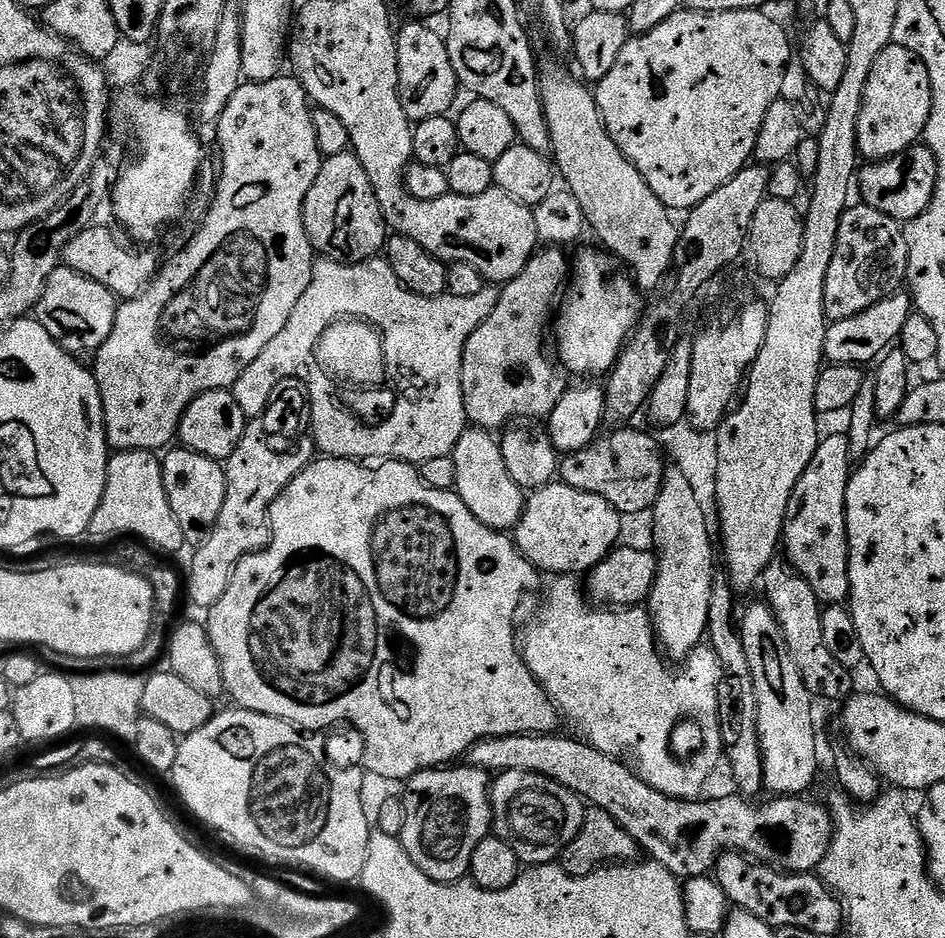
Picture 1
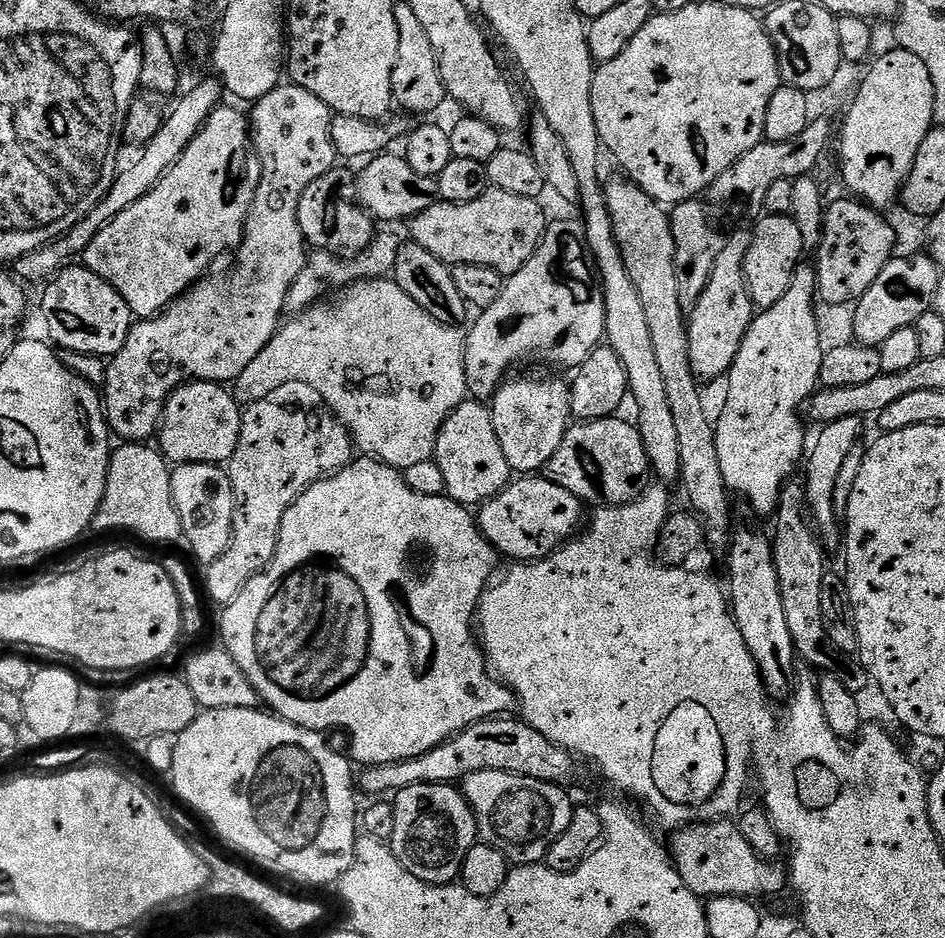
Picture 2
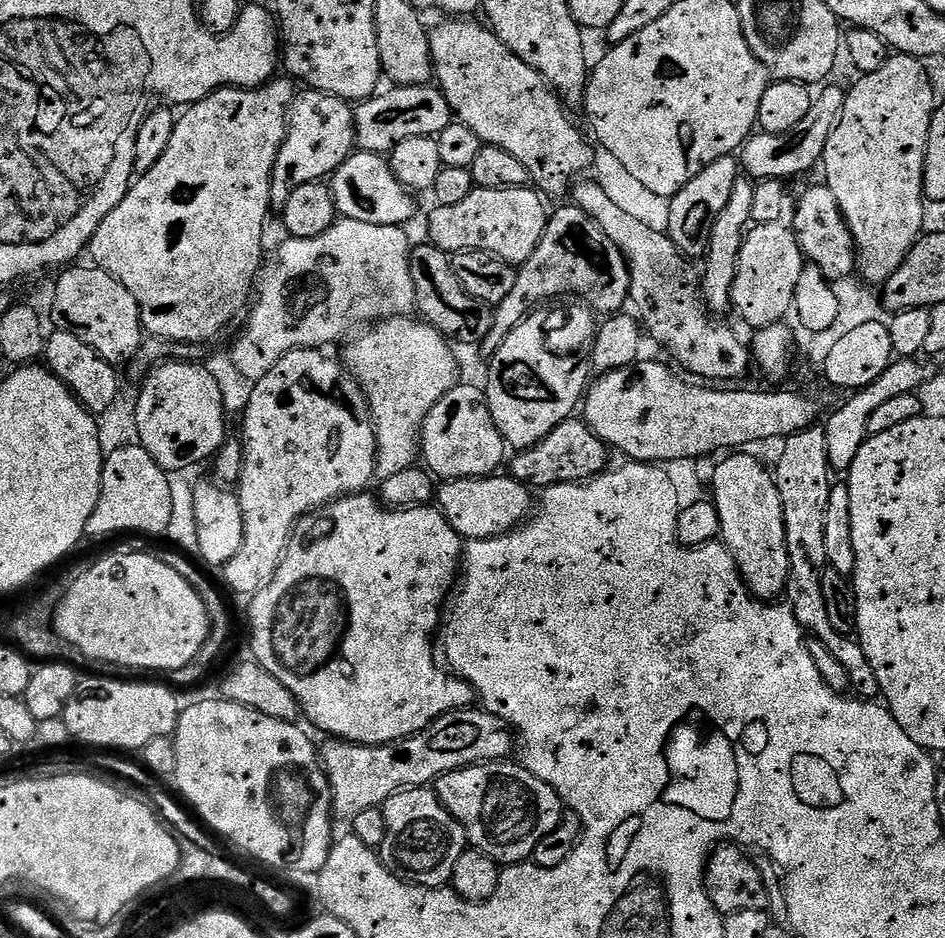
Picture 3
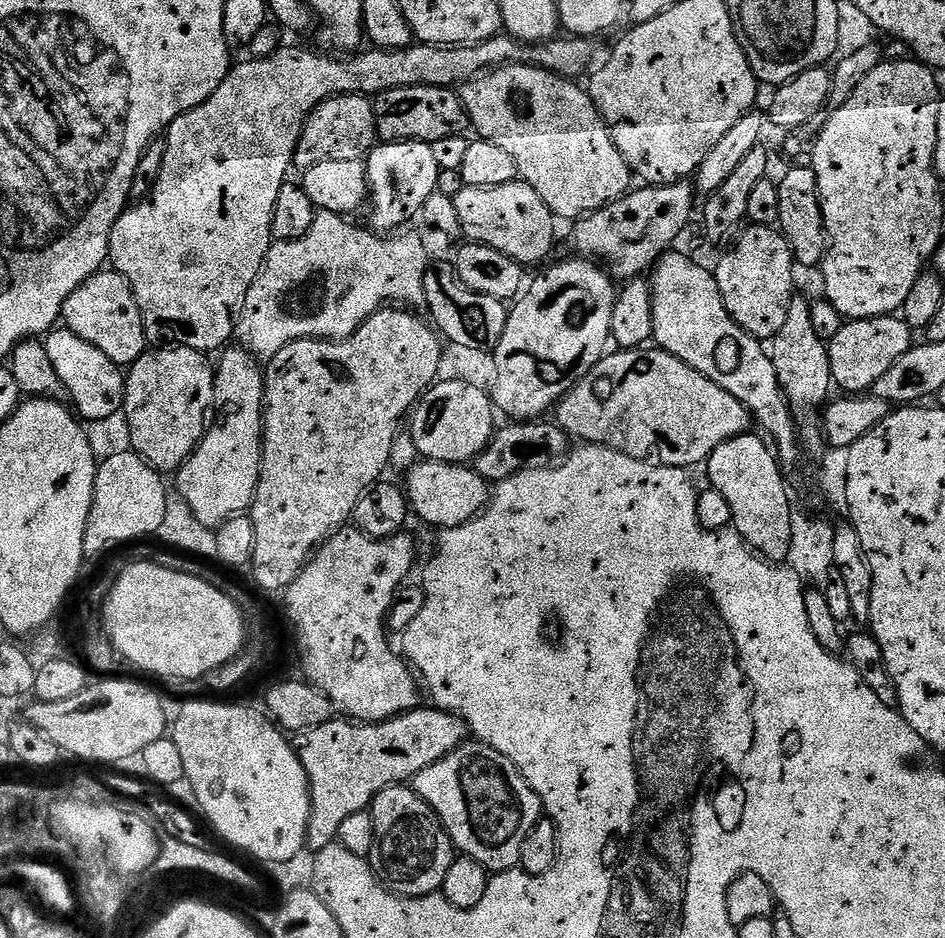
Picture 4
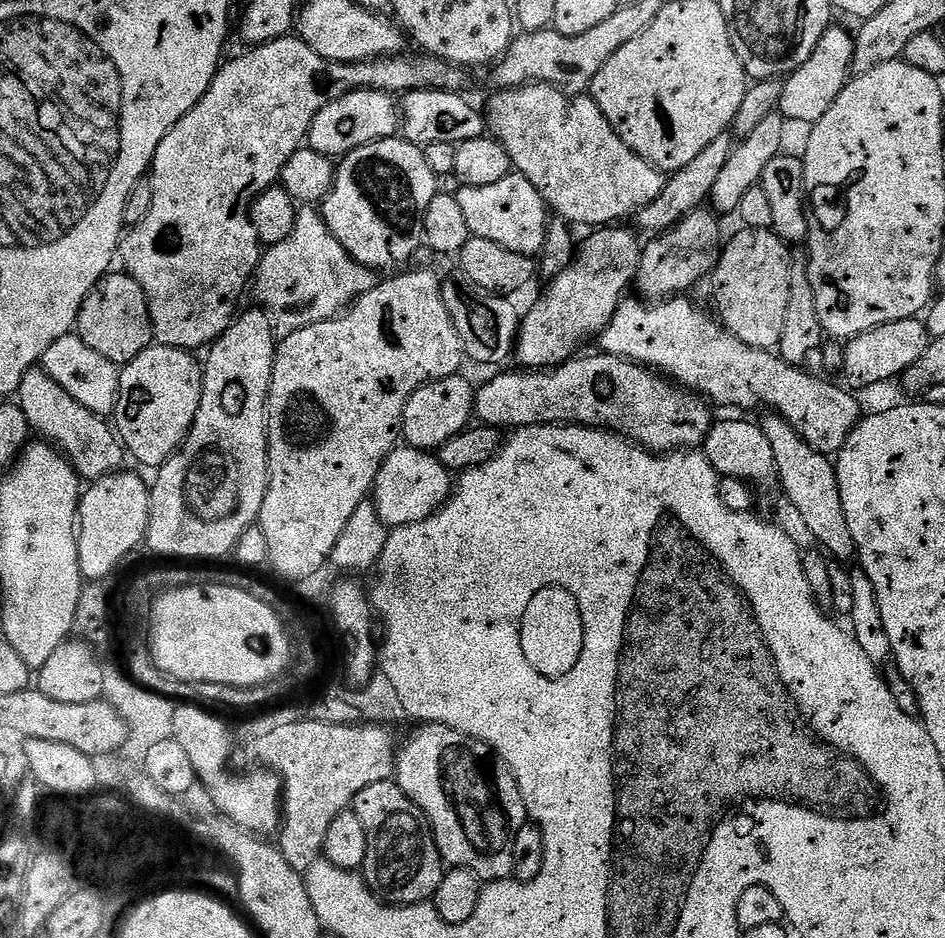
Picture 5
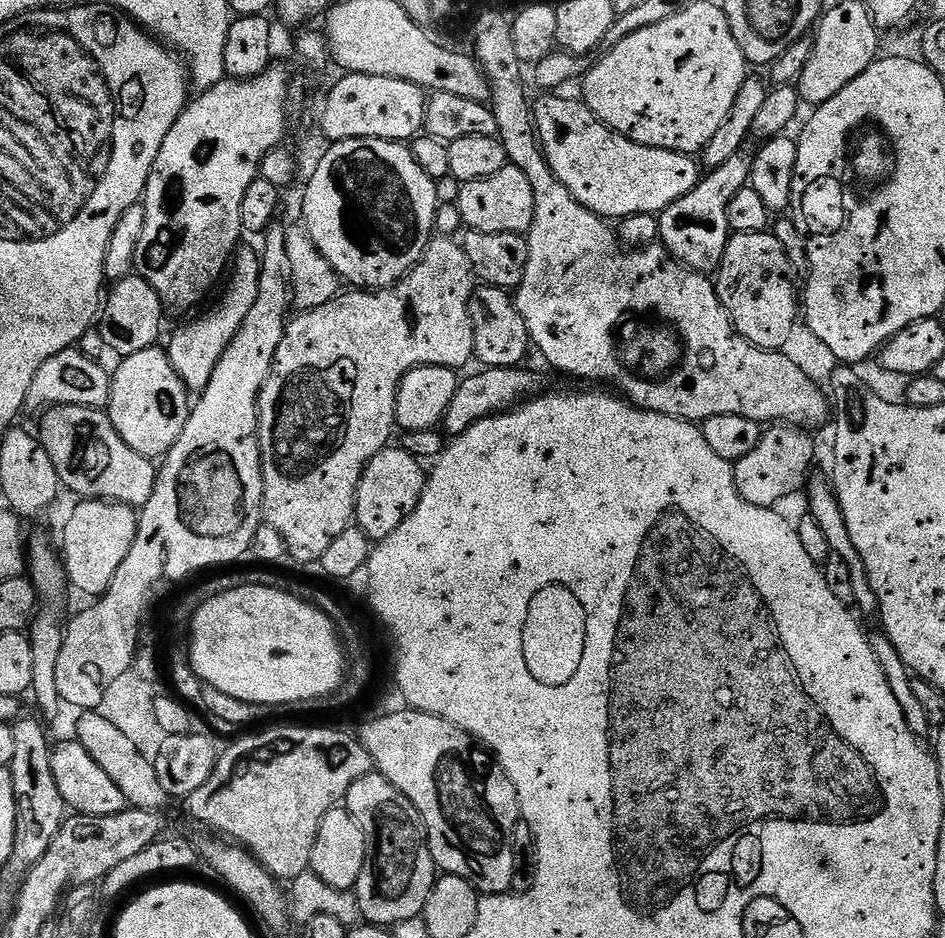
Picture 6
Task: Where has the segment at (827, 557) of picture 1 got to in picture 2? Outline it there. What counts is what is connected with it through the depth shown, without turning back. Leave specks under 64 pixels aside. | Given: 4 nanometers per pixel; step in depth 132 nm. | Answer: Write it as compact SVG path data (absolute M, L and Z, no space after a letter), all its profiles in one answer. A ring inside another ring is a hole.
M847 416L838 418L838 422L830 422L819 429L816 441L811 441L810 451L806 456L806 467L803 469L804 496L808 499L808 510L819 535L825 541L837 539L836 519L838 513L834 506L834 485L838 483L838 473L842 471L842 465L846 462L846 457L850 450L854 450L861 443L860 435L864 432L865 421L859 416Z

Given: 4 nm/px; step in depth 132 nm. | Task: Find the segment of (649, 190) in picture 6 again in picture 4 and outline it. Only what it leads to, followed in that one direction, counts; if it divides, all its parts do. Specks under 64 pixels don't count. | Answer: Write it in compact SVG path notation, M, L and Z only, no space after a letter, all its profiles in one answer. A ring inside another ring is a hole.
M513 62L463 85L458 92L474 132L476 128L475 135L506 150L506 154L514 158L514 166L518 166L519 179L538 190L538 198L546 202L553 216L567 222L589 216L612 201L627 196L634 181L634 173L626 158L618 154L618 146L614 146L612 135L604 125L595 102L583 87L579 88L576 84L579 83L541 68L533 68L530 64Z

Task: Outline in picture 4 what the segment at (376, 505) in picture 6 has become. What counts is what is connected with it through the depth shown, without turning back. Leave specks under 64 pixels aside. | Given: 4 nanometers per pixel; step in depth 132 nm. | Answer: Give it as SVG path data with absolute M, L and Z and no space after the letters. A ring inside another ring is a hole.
M425 459L419 463L409 470L408 481L402 484L415 519L417 516L422 523L429 524L435 530L457 528L470 522L488 505L489 481L480 477L475 467Z

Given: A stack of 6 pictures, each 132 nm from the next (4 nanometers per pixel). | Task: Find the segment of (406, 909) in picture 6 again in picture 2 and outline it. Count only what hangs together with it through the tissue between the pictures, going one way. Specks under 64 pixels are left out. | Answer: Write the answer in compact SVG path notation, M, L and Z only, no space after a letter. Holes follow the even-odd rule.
M415 784L395 793L393 854L414 878L427 884L451 884L457 879L470 849L478 842L476 819L463 791L451 784Z

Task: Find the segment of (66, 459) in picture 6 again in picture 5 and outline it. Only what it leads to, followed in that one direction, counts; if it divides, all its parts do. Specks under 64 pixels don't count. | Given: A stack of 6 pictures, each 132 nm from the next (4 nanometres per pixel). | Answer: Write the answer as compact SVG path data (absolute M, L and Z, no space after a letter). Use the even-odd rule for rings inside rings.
M43 367L31 368L26 373L18 386L14 400L15 403L19 404L22 414L26 414L29 429L35 435L37 432L40 435L37 437L41 441L59 449L64 457L68 459L69 464L71 464L81 481L91 482L103 476L109 476L111 472L121 471L123 464L120 463L126 460L126 452L118 439L117 433L114 431L113 425L105 417L86 410L86 406L82 406L82 402L70 398L70 394L66 394L66 390L62 390L62 386L58 386L58 382L54 382L54 378L50 378L50 374L46 374Z

